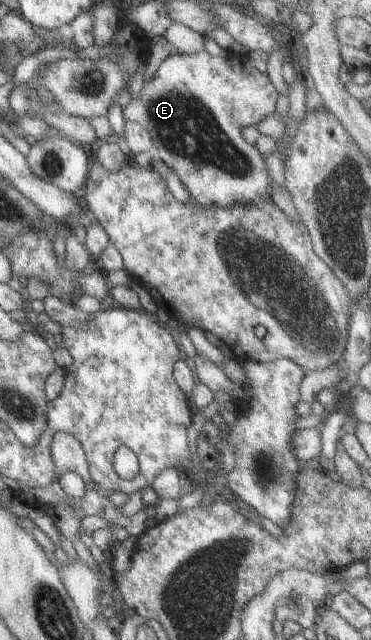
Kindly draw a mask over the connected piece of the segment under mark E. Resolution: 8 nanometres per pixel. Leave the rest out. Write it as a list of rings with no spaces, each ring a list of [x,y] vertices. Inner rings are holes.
[[[204,51],[194,54],[176,52],[169,56],[166,55],[165,59],[157,66],[153,76],[151,76],[148,81],[145,80],[145,82],[142,83],[139,96],[131,98],[122,112],[123,120],[137,122],[137,124],[141,124],[141,126],[145,128],[145,132],[147,132],[149,138],[151,138],[153,144],[153,155],[175,172],[175,176],[179,178],[181,184],[185,187],[192,202],[203,207],[225,208],[225,206],[233,206],[233,204],[248,204],[259,200],[259,198],[268,198],[269,188],[267,188],[267,186],[269,186],[270,180],[267,176],[267,170],[265,170],[265,164],[263,164],[263,158],[259,156],[260,153],[254,146],[247,144],[247,142],[243,140],[241,128],[246,128],[247,126],[255,127],[264,116],[271,115],[274,112],[277,97],[277,90],[273,88],[266,74],[258,72],[252,67],[245,55],[226,53],[224,56],[210,56]]]

